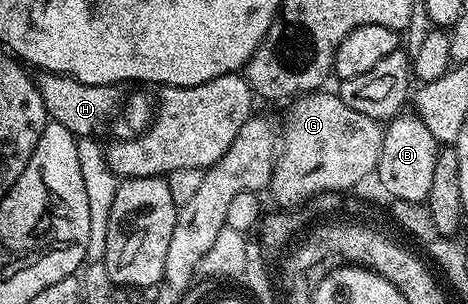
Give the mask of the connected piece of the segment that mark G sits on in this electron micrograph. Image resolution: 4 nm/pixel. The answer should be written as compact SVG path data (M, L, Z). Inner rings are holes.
M329 91L306 92L288 105L290 108L285 116L285 128L283 124L283 139L279 144L277 162L273 166L273 180L268 187L277 203L274 205L301 206L323 192L350 190L354 181L360 180L367 171L376 173L385 137L382 125L367 118L367 114L359 114L359 110L351 110L336 91Z

